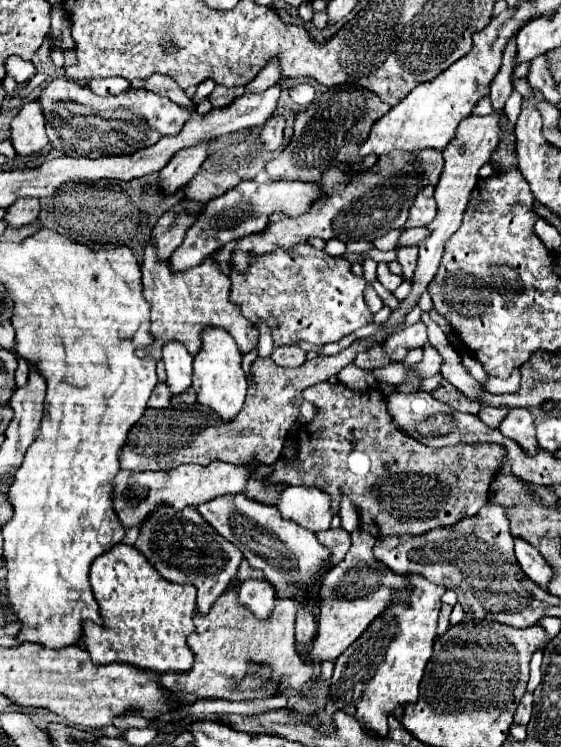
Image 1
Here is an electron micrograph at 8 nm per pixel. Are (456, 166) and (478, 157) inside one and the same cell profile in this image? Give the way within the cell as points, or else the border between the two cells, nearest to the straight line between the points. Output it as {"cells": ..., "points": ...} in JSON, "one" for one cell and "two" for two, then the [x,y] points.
{"cells":"one","points":[[466,163]]}

